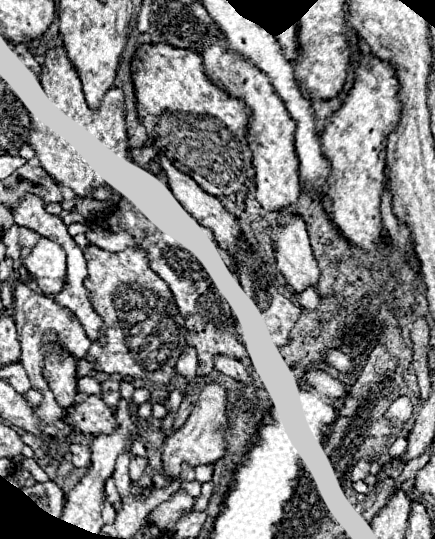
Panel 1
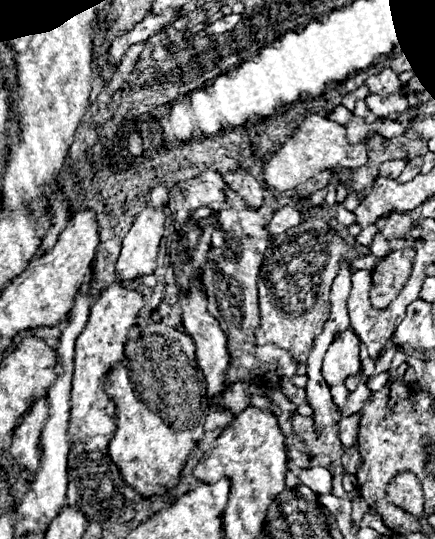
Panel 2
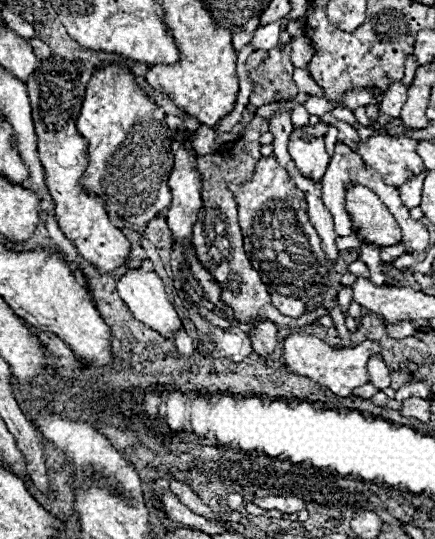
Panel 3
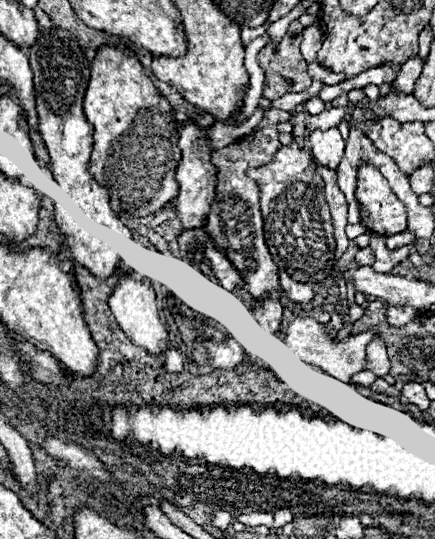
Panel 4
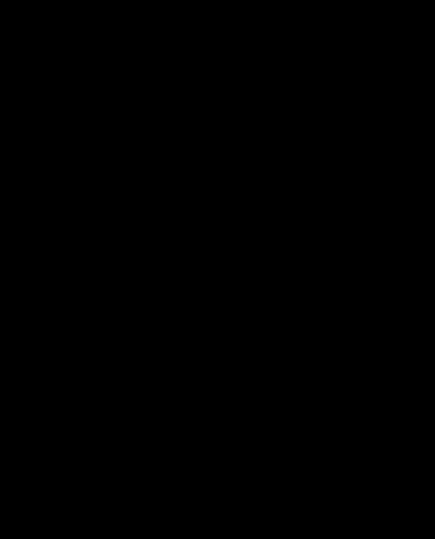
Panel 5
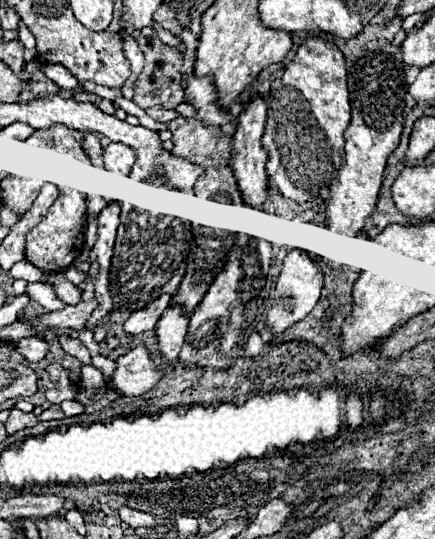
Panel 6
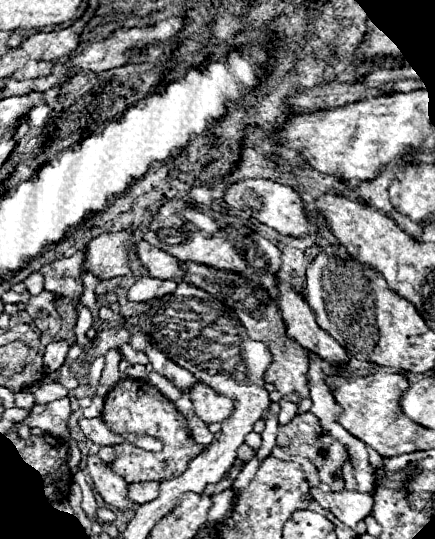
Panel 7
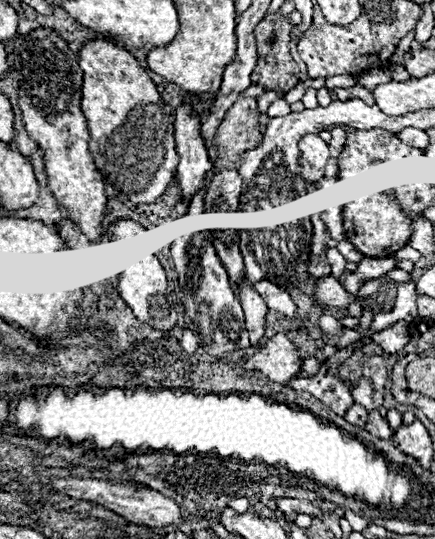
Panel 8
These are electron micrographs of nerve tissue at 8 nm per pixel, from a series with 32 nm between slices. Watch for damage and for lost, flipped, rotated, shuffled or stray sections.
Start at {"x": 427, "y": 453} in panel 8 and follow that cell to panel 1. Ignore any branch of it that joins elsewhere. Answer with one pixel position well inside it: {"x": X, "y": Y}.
{"x": 189, "y": 526}

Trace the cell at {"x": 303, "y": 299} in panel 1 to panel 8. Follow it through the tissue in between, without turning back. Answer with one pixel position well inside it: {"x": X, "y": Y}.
{"x": 188, "y": 342}

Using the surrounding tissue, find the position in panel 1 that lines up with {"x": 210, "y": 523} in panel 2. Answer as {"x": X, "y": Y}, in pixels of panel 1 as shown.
{"x": 82, "y": 62}

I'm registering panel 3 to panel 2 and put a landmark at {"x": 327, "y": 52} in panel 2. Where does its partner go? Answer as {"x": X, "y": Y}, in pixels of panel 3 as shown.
{"x": 373, "y": 447}

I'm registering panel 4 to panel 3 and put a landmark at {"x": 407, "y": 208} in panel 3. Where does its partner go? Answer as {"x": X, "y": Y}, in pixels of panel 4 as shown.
{"x": 415, "y": 195}

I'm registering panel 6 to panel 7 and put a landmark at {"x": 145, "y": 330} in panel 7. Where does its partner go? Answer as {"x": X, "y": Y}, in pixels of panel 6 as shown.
{"x": 116, "y": 288}

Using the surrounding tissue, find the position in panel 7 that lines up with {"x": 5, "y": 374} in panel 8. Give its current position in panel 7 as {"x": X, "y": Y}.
{"x": 306, "y": 68}

